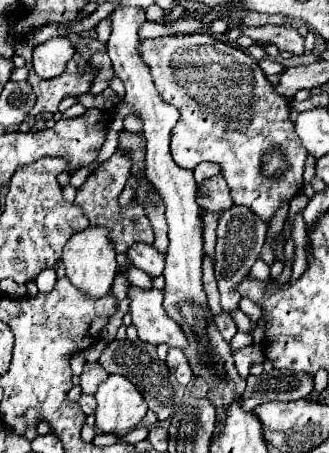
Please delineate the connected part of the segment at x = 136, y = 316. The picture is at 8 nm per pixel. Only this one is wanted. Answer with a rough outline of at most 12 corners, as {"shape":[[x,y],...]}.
{"shape":[[129,289],[139,339],[187,349],[163,309],[163,291]]}

